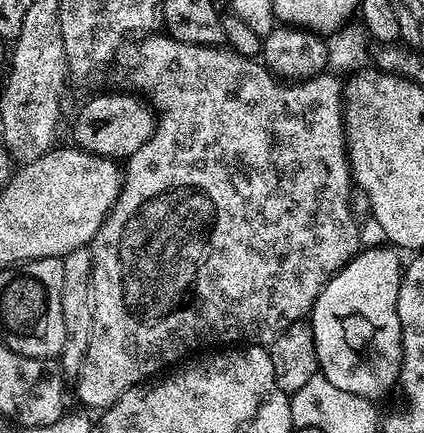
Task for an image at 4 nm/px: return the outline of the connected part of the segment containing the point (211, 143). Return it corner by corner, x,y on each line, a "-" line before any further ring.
151,34
144,40
147,41
139,48
139,61
131,72
131,80
140,88
136,88
140,93
153,101
157,109
157,123
149,142
127,157
125,164
130,166
131,176
123,172
123,189
119,191
117,202
103,219
103,225
89,245
95,321
87,347
87,359
81,365
83,373
75,388
80,402
84,404
80,405
87,410
113,407
125,390
136,388
178,365
186,352
198,353
212,346
239,346
244,342
251,346
269,346
287,327
300,323
310,313
328,278
340,272
361,250
360,221
351,213
353,181
351,163
347,161
347,133
343,130
345,84
342,79
324,74
302,82
284,82
258,59
238,56
223,46
190,44
166,34

